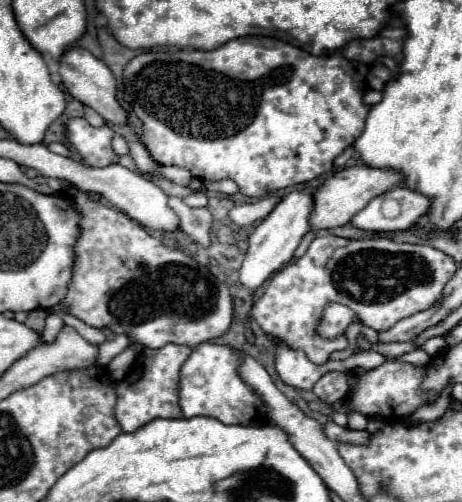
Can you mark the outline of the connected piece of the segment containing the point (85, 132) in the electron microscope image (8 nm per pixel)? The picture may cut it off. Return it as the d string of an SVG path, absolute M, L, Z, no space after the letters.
M73 117L65 123L67 143L73 145L83 163L91 167L107 167L119 161L119 155L111 147L113 137L115 131L111 127L93 127L83 117Z

